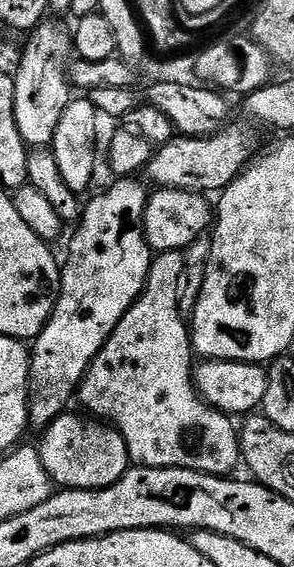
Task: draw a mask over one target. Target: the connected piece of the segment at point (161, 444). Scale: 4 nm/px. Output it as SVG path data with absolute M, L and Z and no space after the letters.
M168 250L151 261L150 275L142 295L116 324L104 348L92 360L88 372L82 377L77 401L87 406L95 419L105 420L121 431L126 441L131 463L160 468L198 470L202 474L230 476L240 466L240 434L231 415L214 409L194 384L196 358L192 353L192 334L184 312L180 308L182 278L186 274L185 253Z

